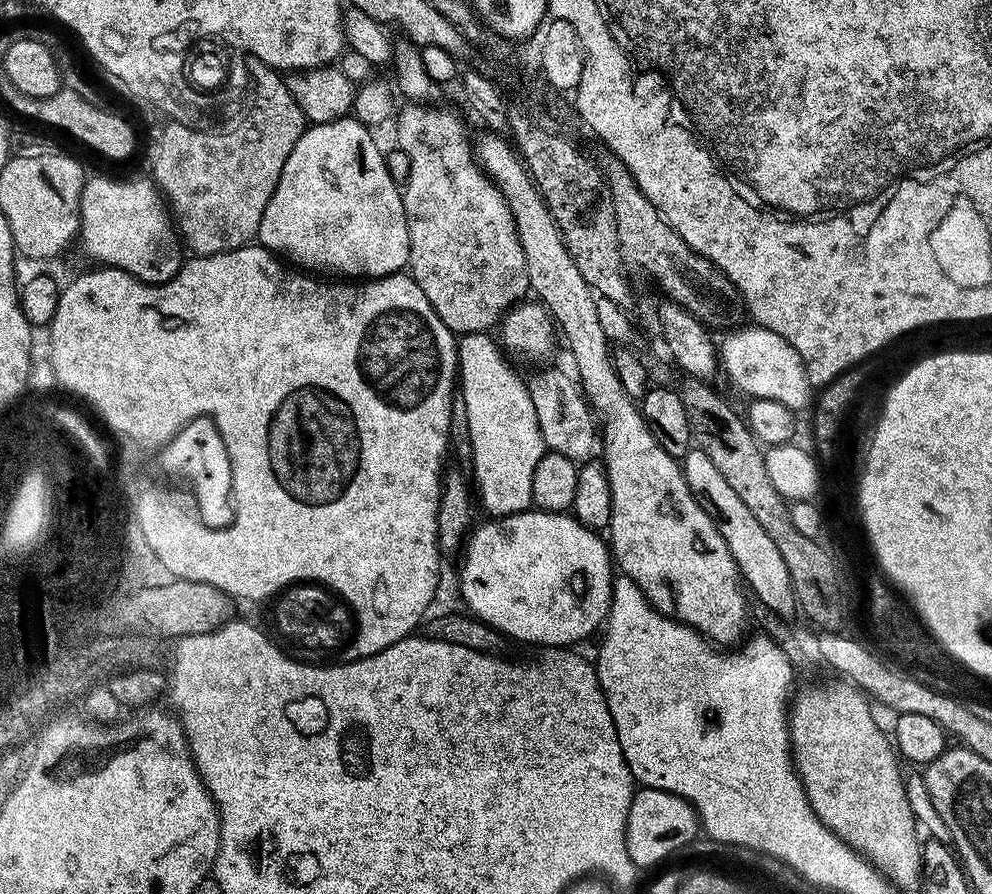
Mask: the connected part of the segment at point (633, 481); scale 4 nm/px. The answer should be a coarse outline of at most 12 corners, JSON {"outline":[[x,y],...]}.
{"outline":[[516,148],[473,152],[528,287],[602,418],[615,567],[656,611],[739,645],[742,577],[681,461],[625,394],[597,297]]}

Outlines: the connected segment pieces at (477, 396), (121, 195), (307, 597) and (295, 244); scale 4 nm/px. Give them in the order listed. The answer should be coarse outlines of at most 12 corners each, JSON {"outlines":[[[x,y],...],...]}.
{"outlines":[[[460,336],[471,479],[492,518],[533,507],[545,454],[528,385]],[[85,179],[79,243],[147,284],[182,241],[155,183]],[[320,576],[235,598],[270,646],[302,664],[380,652],[360,608]],[[369,125],[305,127],[258,240],[309,273],[394,276],[410,238]]]}

